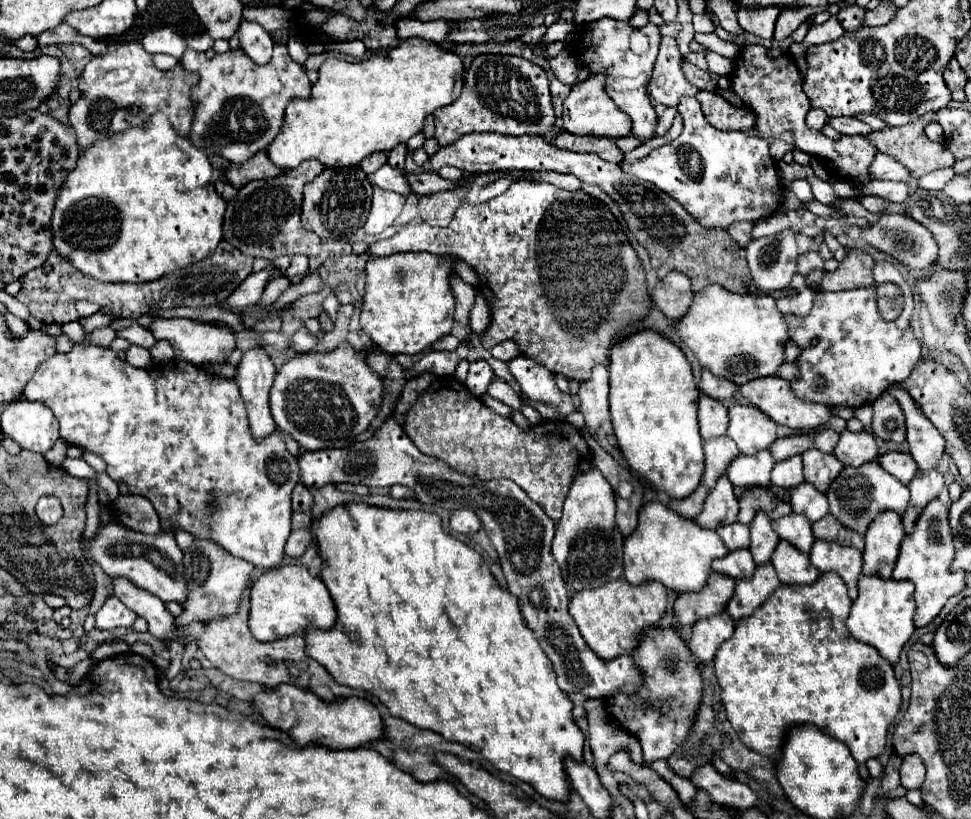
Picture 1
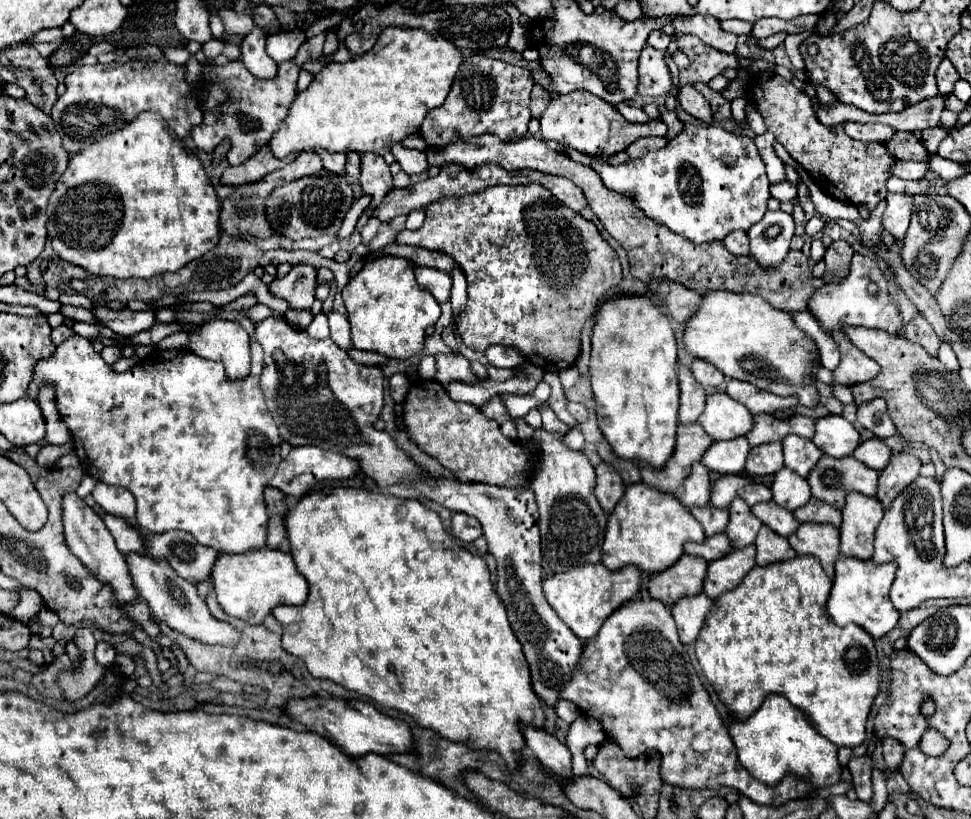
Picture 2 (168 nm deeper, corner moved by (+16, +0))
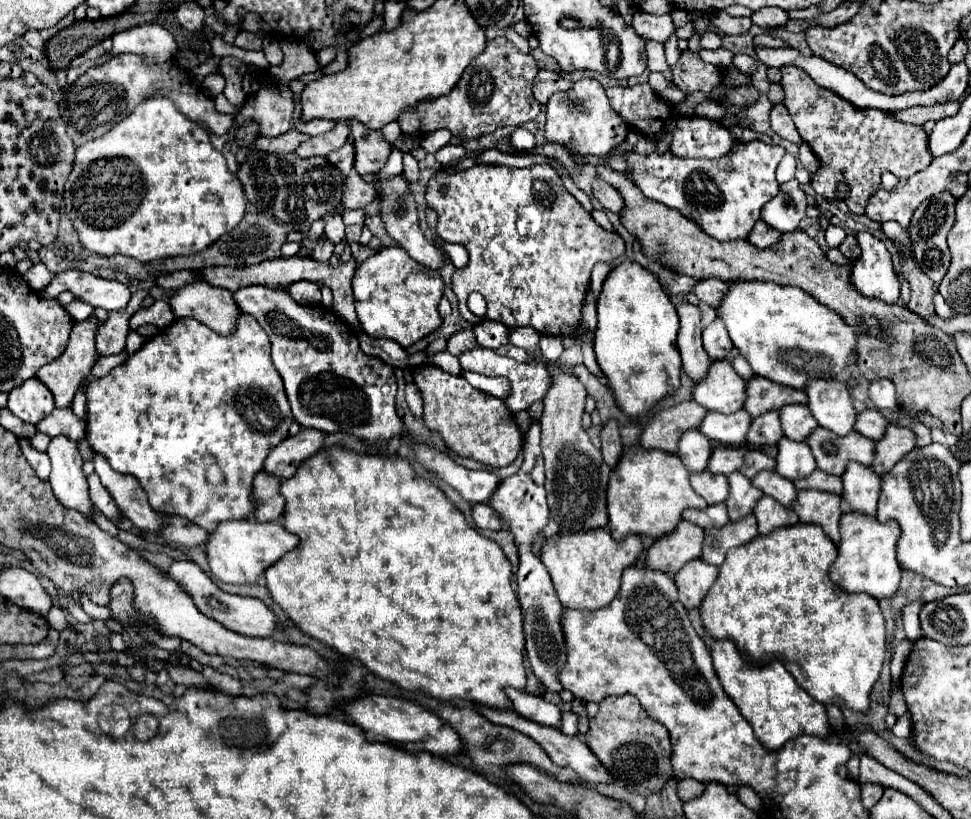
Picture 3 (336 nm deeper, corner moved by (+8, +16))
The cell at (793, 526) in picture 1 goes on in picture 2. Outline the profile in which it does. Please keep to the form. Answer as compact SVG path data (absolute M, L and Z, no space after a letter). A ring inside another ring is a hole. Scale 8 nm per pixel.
M774 500L752 506L752 512L780 536L790 536L800 526L800 522L792 516L792 512L788 508L778 506Z

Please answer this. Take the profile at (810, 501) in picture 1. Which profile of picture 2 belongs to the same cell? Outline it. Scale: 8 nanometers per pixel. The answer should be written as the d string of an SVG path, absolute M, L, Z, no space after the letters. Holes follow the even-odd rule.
M786 466L774 474L774 482L772 482L770 490L772 490L774 502L784 508L790 508L790 510L804 506L804 502L812 496L806 478L802 478L798 472L794 472Z

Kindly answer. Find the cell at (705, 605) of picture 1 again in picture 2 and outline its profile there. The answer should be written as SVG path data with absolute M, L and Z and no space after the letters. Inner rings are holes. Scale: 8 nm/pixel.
M682 554L676 560L676 564L666 568L664 572L650 576L648 592L652 598L670 606L682 596L698 594L702 590L706 568L708 568L708 562L700 560L700 556Z

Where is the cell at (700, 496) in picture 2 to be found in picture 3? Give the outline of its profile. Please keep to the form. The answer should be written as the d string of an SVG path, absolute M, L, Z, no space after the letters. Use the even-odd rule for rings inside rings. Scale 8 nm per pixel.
M688 430L680 438L678 456L688 472L704 472L712 456L712 444L700 430Z

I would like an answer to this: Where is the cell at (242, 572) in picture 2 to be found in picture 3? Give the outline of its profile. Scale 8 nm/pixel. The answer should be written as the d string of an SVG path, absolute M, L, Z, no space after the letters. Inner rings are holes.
M230 520L226 524L220 524L220 528L210 534L206 544L206 556L210 570L222 580L230 584L258 584L260 576L276 564L284 554L298 548L300 538L296 534L290 534L282 524L266 522L260 524L256 520Z

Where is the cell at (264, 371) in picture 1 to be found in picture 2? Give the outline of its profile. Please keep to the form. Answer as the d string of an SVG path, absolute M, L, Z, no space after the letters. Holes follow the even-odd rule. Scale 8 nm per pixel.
M212 318L188 330L188 348L208 360L222 362L230 378L244 378L250 368L248 332L232 320Z

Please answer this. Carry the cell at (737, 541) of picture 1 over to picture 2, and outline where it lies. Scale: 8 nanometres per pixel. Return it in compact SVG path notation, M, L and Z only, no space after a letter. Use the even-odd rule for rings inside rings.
M708 504L708 506L694 506L690 510L690 514L704 526L706 534L724 532L724 528L728 524L728 510L726 508L716 508L712 504Z

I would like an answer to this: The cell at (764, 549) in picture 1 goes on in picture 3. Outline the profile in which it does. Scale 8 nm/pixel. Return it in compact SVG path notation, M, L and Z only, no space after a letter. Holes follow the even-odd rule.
M732 472L728 476L728 482L730 482L730 496L726 500L728 516L732 522L738 522L754 512L754 504L758 504L758 500L764 494L746 476L740 476L740 472Z

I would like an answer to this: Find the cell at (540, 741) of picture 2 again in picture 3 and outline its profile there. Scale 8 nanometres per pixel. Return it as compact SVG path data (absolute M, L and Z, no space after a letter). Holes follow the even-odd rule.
M506 688L506 694L512 700L514 710L518 714L522 714L524 718L538 722L538 724L544 724L544 726L550 726L550 728L556 728L556 730L562 728L562 712L552 702L538 698L538 696L532 696L528 692L514 690L514 688Z

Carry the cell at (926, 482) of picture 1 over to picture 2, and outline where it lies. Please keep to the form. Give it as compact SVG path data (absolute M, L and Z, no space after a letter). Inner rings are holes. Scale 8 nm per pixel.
M910 452L892 454L888 466L880 472L880 478L878 478L876 498L882 502L884 508L892 502L896 494L900 494L918 476L920 466L922 462Z

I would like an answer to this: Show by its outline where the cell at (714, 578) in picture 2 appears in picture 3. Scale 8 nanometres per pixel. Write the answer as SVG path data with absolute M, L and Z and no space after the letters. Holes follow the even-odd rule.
M752 514L742 518L740 522L728 522L722 528L706 528L702 560L712 566L720 566L730 548L744 546L752 542L756 536L758 536L758 524Z

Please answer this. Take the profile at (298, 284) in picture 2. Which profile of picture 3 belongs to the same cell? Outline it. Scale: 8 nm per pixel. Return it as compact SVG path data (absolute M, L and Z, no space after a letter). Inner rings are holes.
M330 240L318 242L316 248L314 248L314 252L310 254L310 258L316 260L316 262L328 262L332 258L332 252L334 252L334 244Z

